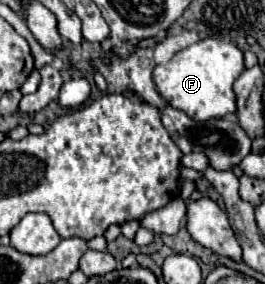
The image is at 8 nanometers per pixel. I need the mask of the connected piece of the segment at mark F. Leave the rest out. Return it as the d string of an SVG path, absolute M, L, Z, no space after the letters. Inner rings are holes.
M204 38L196 44L180 50L174 58L166 64L154 68L154 82L164 96L164 100L182 112L186 112L192 120L204 122L212 118L224 118L238 110L236 94L232 90L234 80L244 70L244 54L234 42L218 40L218 38Z

